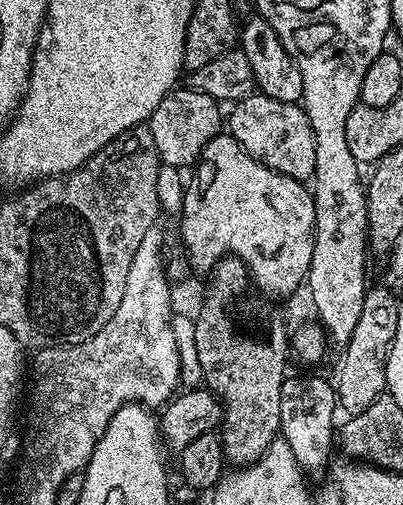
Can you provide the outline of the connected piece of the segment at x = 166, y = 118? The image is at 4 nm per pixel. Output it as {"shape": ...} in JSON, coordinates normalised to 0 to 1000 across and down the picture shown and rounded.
{"shape":[[[464,168],[442,170],[409,186],[404,200],[395,200],[370,228],[365,250],[375,255],[375,271],[385,271],[385,295],[412,333],[469,335],[486,325],[514,279],[551,257],[553,220],[548,228],[546,216],[541,198],[514,192],[514,184],[479,180]]]}

